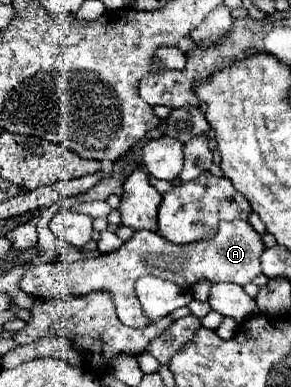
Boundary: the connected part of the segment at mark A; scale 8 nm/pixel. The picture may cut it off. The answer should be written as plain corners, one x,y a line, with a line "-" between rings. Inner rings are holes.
221,221
219,229
213,237
201,239
187,245
167,243
155,231
135,231
135,235
121,245
121,249
99,255
93,259
83,259
75,263
55,261
37,265
27,271
21,279
19,287
27,295
35,299
53,299
53,297
83,297
93,291
107,291
117,309
117,317
121,323
133,328
143,328
149,325
141,304
135,295
135,281
143,275
153,275
165,281
171,281
179,287
193,287
197,281
207,279
211,283
237,283
247,285
257,275
261,275
261,253
265,251
263,237
251,227
249,221

